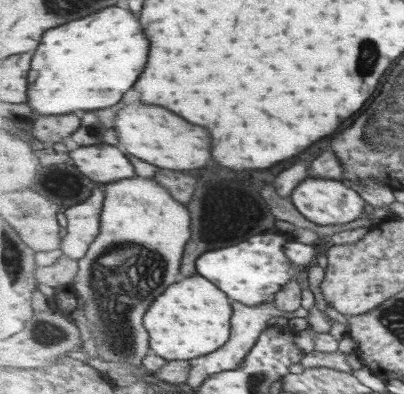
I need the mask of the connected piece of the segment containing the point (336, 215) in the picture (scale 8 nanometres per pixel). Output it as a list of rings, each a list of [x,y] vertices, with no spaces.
[[[308,178],[292,194],[300,213],[318,225],[348,224],[360,219],[366,202],[340,180]]]

